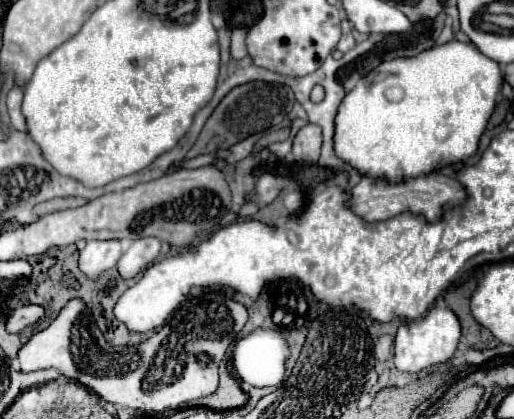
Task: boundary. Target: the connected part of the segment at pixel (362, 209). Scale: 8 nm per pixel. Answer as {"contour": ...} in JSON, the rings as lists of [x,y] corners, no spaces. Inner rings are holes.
{"contour":[[[444,174],[420,176],[420,178],[402,182],[396,186],[386,186],[380,180],[362,178],[354,188],[348,190],[348,194],[350,194],[350,198],[348,198],[346,206],[366,224],[390,220],[402,212],[420,214],[426,220],[438,220],[438,216],[442,216],[442,208],[446,208],[446,204],[462,204],[462,200],[466,200],[466,192],[462,192],[462,184],[458,184],[458,180],[454,180],[452,176],[444,176]]]}

